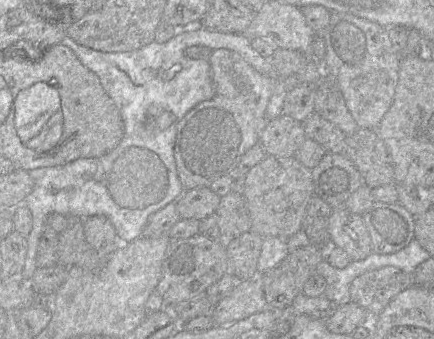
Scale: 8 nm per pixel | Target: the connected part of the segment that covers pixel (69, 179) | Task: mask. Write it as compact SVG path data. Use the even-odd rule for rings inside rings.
M200 22L195 27L179 29L177 34L164 43L153 41L139 49L128 52L102 52L75 42L66 36L61 43L69 47L81 63L95 73L105 92L115 102L124 122L124 135L116 148L99 157L79 158L64 165L40 167L29 172L34 182L32 192L19 205L26 206L32 214L32 229L28 234L27 256L21 277L31 280L37 269L37 248L45 229L46 219L52 213L67 217L87 218L100 215L112 223L120 243L129 243L143 234L151 215L175 202L184 189L177 174L174 145L179 121L197 104L215 95L215 85L209 61L190 59L184 55L186 48L206 46L212 50L228 49L237 52L254 69L263 75L277 77L269 59L261 56L251 45L251 40L243 34L223 33L203 27Z

